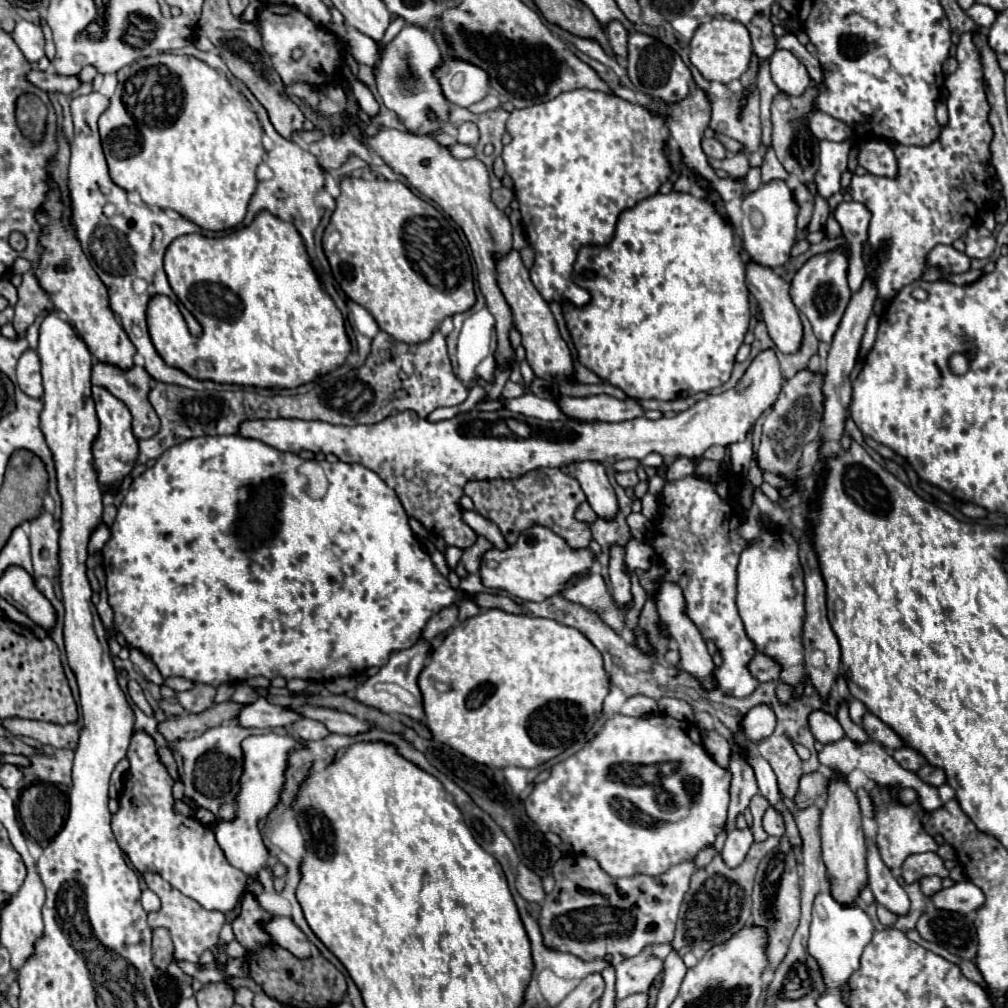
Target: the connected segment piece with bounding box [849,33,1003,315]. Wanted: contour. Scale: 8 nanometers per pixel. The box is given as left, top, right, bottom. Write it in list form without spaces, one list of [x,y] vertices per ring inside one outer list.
[[[971,33],[961,35],[955,55],[959,67],[945,79],[945,87],[949,89],[949,123],[941,127],[939,139],[925,147],[897,145],[895,155],[899,169],[895,177],[865,173],[853,175],[851,179],[849,193],[853,201],[867,205],[871,211],[869,245],[875,249],[873,253],[877,261],[877,315],[883,313],[885,305],[901,287],[921,279],[927,251],[931,251],[937,243],[965,239],[967,229],[979,223],[985,211],[993,211],[1003,197],[1001,181],[991,165],[991,105],[983,85],[979,49],[975,49],[975,41],[971,41],[971,37]]]

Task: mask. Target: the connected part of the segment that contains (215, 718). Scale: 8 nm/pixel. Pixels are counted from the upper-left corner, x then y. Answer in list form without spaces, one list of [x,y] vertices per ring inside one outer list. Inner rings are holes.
[[[227,701],[227,703],[215,705],[203,713],[197,713],[197,715],[167,717],[165,721],[161,721],[157,725],[157,729],[165,737],[165,741],[169,741],[169,743],[175,743],[179,739],[193,739],[215,725],[221,725],[225,721],[233,721],[237,717],[239,709],[241,709],[241,705]]]

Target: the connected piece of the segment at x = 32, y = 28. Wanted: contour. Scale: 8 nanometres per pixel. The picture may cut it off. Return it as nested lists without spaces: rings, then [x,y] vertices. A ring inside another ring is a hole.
[[[21,19],[15,25],[11,37],[19,45],[19,49],[23,51],[23,55],[29,63],[37,63],[45,55],[45,49],[43,49],[45,39],[43,39],[43,31],[39,25]]]

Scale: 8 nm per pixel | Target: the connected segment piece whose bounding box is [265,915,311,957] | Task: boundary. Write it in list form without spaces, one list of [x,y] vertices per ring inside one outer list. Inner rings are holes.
[[[273,917],[267,925],[265,931],[273,937],[277,945],[283,949],[291,951],[295,957],[311,957],[311,945],[305,933],[289,919],[289,917]]]

